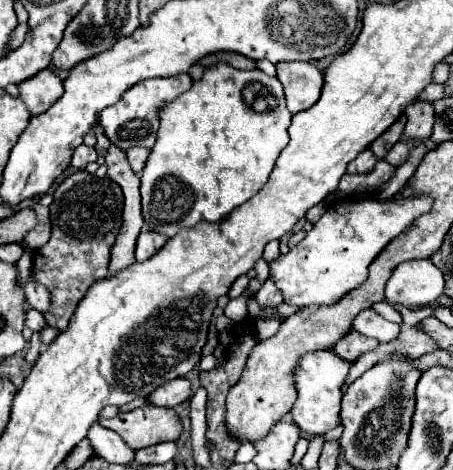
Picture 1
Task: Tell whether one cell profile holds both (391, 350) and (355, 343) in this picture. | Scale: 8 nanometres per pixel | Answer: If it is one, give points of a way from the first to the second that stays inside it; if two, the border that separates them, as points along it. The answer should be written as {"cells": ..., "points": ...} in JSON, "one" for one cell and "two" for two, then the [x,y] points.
{"cells":"two","points":[[351,362],[356,362],[356,359],[361,358],[363,354],[367,354],[368,351],[375,350],[379,343]]}

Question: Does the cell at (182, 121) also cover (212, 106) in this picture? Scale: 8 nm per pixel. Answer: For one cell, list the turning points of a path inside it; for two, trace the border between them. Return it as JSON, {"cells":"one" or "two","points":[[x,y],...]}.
{"cells":"one","points":[[198,113]]}

